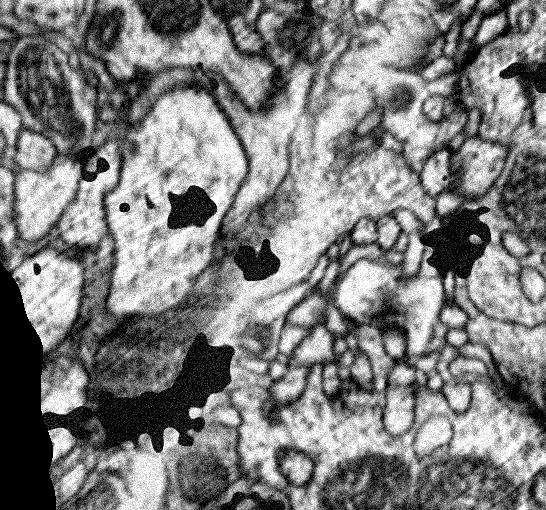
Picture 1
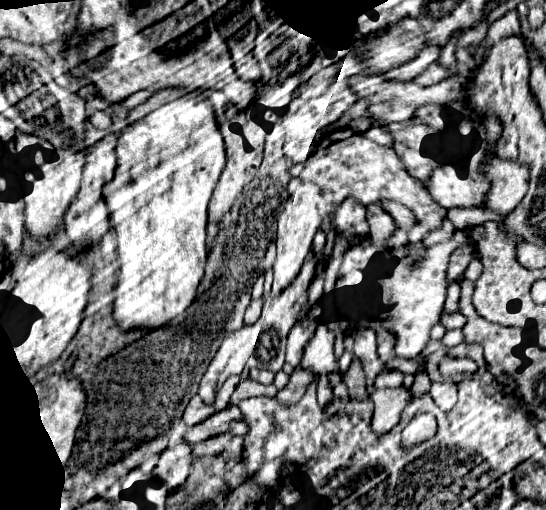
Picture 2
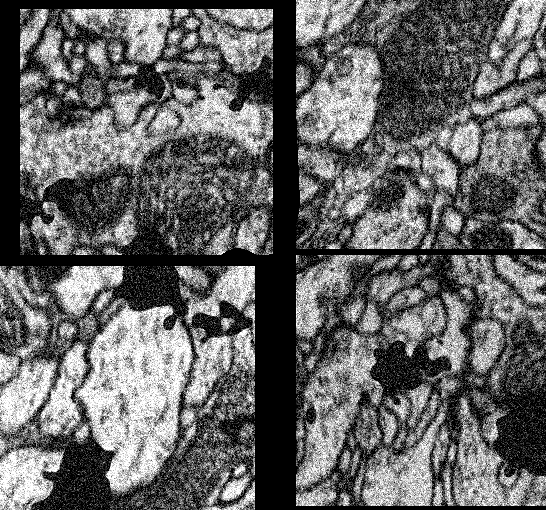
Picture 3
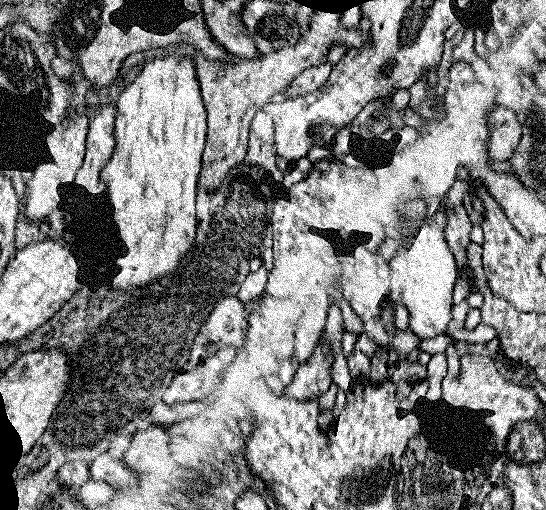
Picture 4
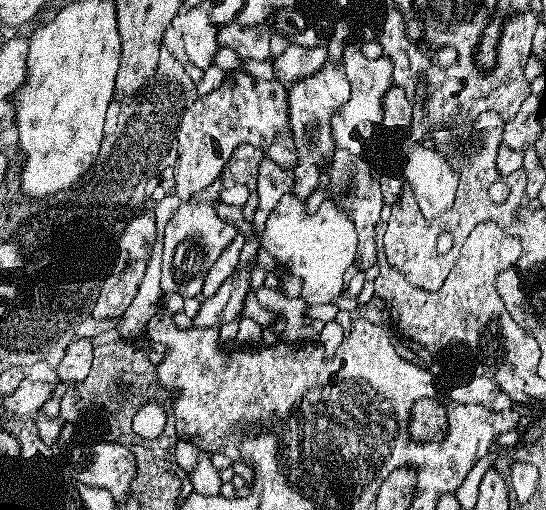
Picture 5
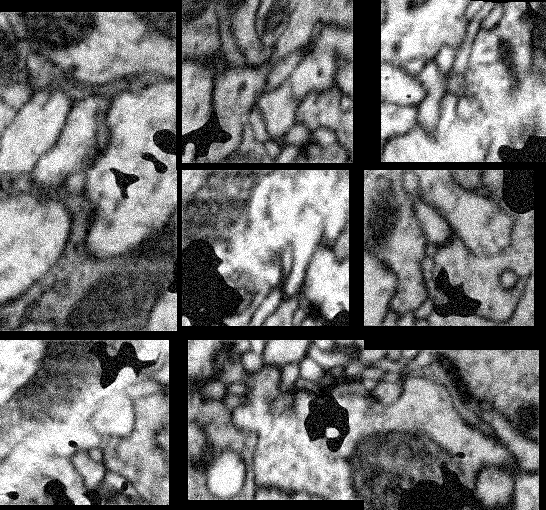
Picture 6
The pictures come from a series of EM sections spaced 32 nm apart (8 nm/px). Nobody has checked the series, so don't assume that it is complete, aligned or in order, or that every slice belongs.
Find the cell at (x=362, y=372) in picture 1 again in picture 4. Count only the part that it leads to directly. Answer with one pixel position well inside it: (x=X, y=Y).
(x=380, y=361)

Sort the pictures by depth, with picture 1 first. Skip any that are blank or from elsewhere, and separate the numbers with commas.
1, 2, 3, 4, 5, 6

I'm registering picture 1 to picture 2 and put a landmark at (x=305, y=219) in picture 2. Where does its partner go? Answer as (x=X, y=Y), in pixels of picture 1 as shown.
(x=319, y=238)

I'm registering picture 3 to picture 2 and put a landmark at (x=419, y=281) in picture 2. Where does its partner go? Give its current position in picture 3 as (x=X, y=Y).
(x=416, y=474)

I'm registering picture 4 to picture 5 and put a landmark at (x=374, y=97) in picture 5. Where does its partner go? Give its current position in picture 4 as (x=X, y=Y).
(x=483, y=117)

